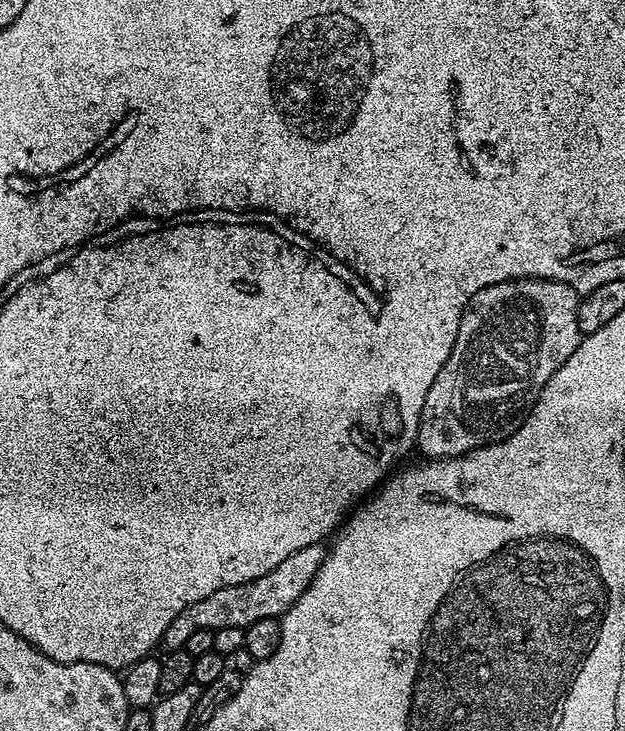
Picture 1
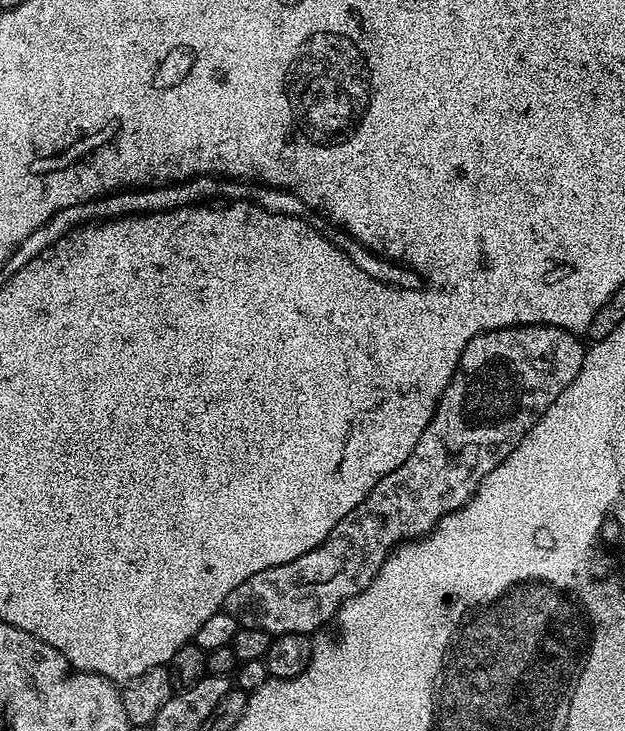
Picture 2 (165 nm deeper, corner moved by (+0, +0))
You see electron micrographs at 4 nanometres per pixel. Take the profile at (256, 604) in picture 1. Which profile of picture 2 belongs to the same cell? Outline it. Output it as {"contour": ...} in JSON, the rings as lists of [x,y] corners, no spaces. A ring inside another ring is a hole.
{"contour":[[[527,324],[525,328],[499,328],[493,332],[483,332],[481,336],[475,336],[466,346],[466,350],[462,350],[462,358],[456,367],[456,373],[453,374],[452,381],[446,386],[440,399],[436,401],[436,412],[430,418],[426,430],[422,430],[422,438],[418,438],[418,446],[414,446],[410,458],[406,458],[406,462],[402,462],[402,466],[398,466],[398,470],[382,477],[370,490],[368,497],[358,506],[354,506],[354,510],[350,510],[350,514],[346,514],[346,518],[342,518],[338,522],[338,526],[334,526],[334,530],[330,530],[327,538],[318,546],[314,546],[314,550],[302,554],[302,558],[294,558],[294,562],[286,562],[282,566],[270,566],[270,570],[258,570],[258,574],[246,578],[246,582],[242,582],[242,586],[234,586],[234,590],[230,590],[230,594],[224,600],[223,611],[232,615],[239,627],[257,628],[273,637],[289,634],[312,634],[315,628],[322,627],[327,620],[329,623],[339,608],[349,598],[360,593],[376,576],[386,554],[391,553],[407,541],[418,540],[420,537],[428,535],[446,514],[457,512],[463,504],[468,503],[469,497],[474,495],[484,476],[490,474],[490,470],[494,470],[494,466],[498,466],[508,457],[510,450],[514,450],[516,441],[529,432],[537,418],[556,401],[558,394],[562,394],[562,390],[566,390],[566,386],[570,386],[570,382],[574,382],[574,378],[578,378],[578,370],[582,370],[582,358],[586,348],[576,340],[579,339],[573,333],[561,328],[551,328],[545,324]]]}

